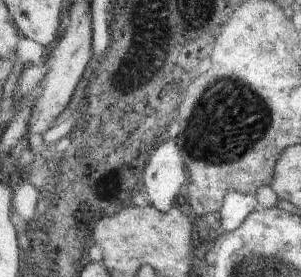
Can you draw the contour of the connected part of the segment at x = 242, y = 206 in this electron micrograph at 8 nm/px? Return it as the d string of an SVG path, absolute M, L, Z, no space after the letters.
M237 191L225 193L221 210L217 215L221 220L221 231L235 230L255 210L259 210L255 193L245 194Z

